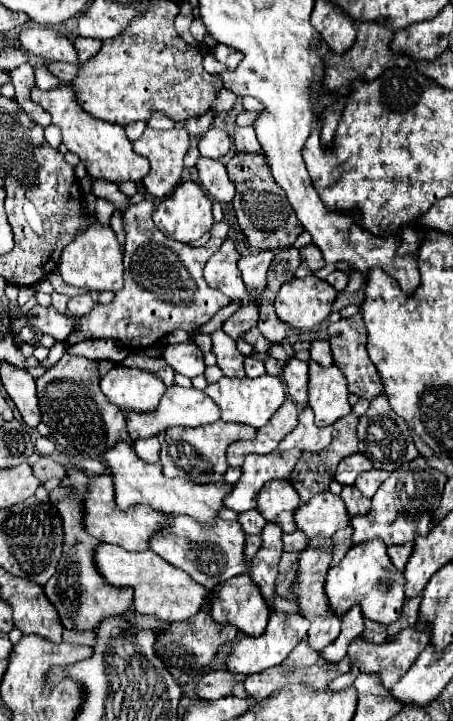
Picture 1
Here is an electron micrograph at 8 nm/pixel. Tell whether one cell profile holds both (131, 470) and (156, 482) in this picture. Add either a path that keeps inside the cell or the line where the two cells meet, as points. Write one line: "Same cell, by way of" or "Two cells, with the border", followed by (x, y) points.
Same cell, by way of (143, 480)

